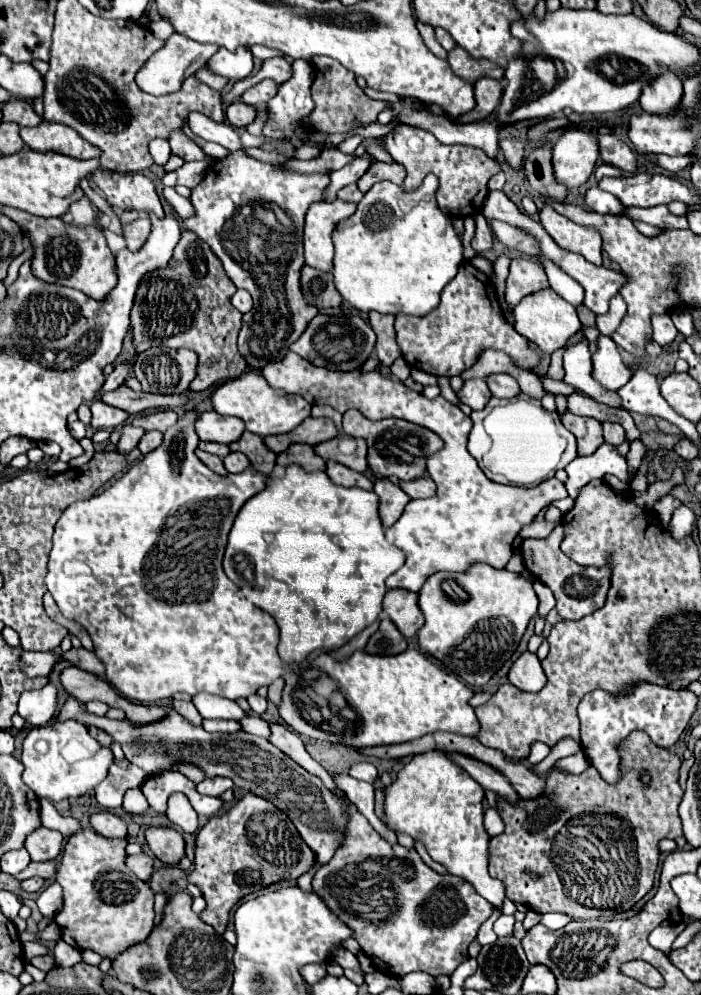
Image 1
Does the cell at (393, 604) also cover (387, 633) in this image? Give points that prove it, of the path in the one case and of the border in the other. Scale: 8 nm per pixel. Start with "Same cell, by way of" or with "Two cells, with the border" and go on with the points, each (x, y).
Two cells, with the border (382, 614), (388, 616), (407, 639)

